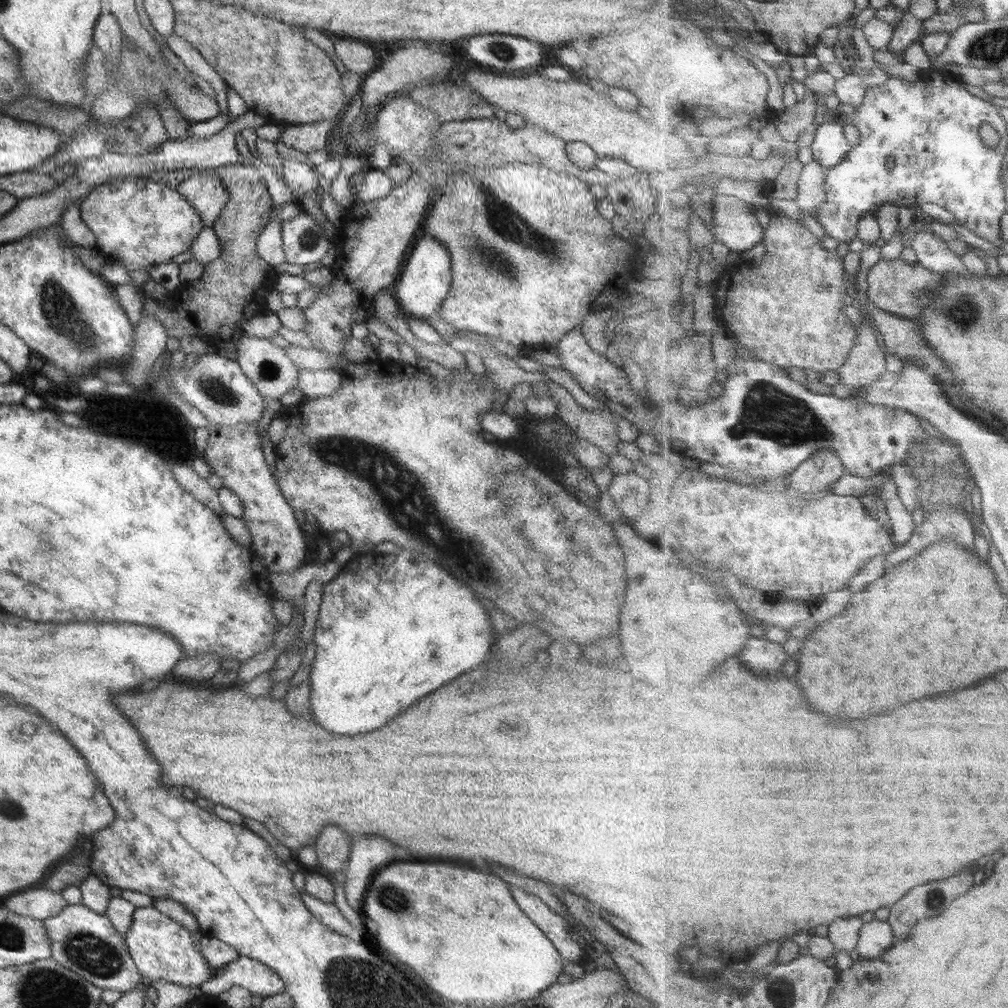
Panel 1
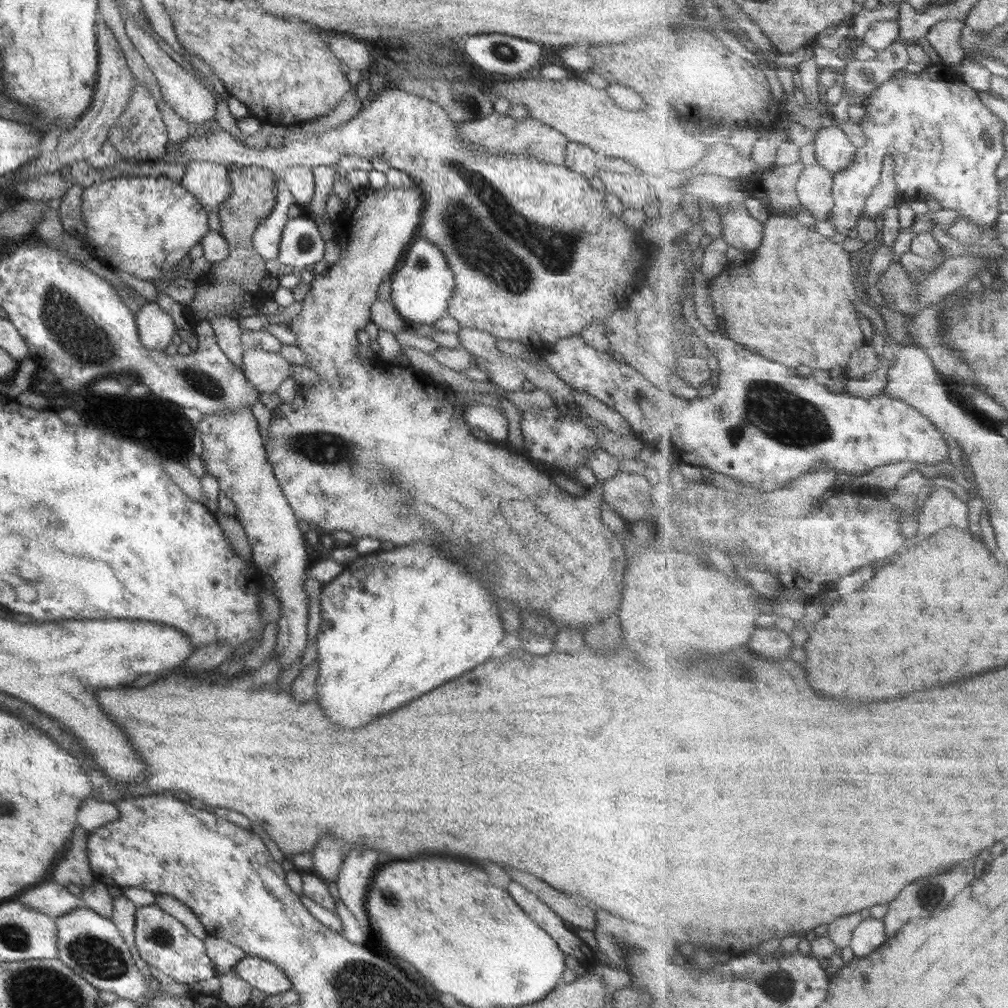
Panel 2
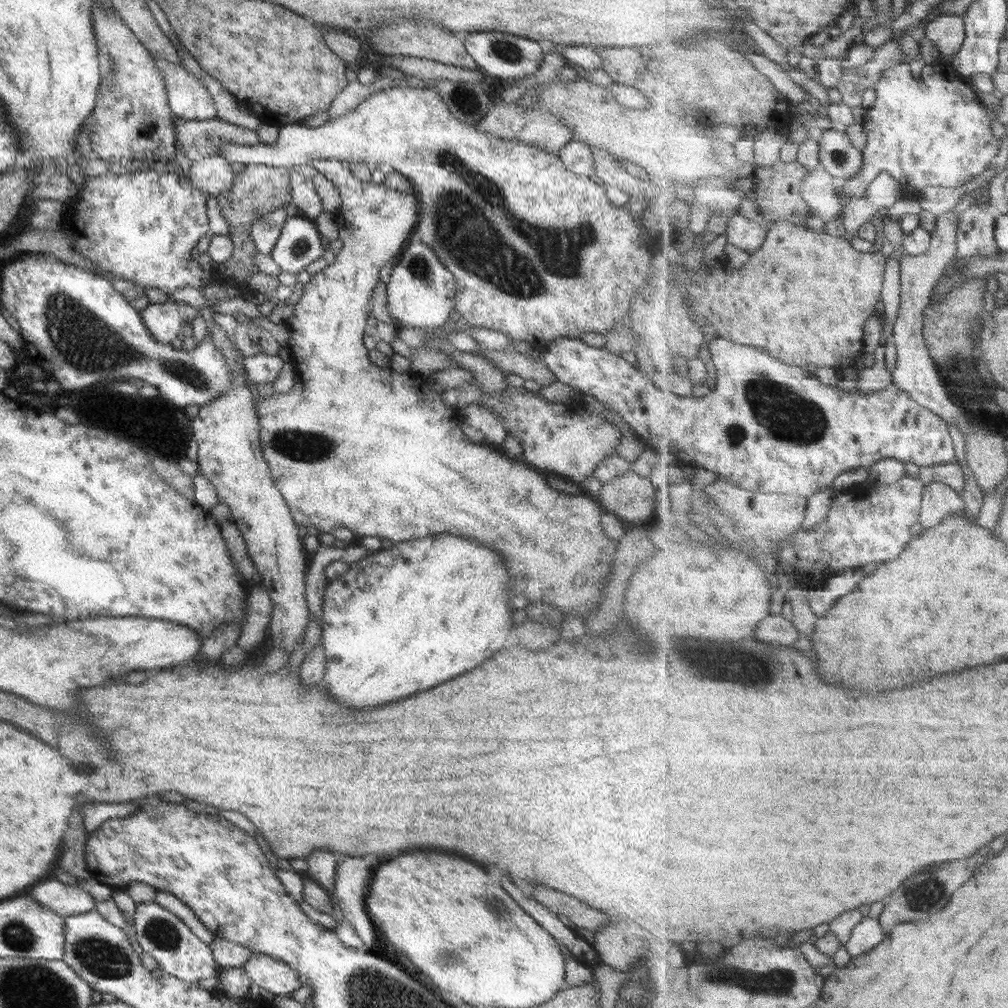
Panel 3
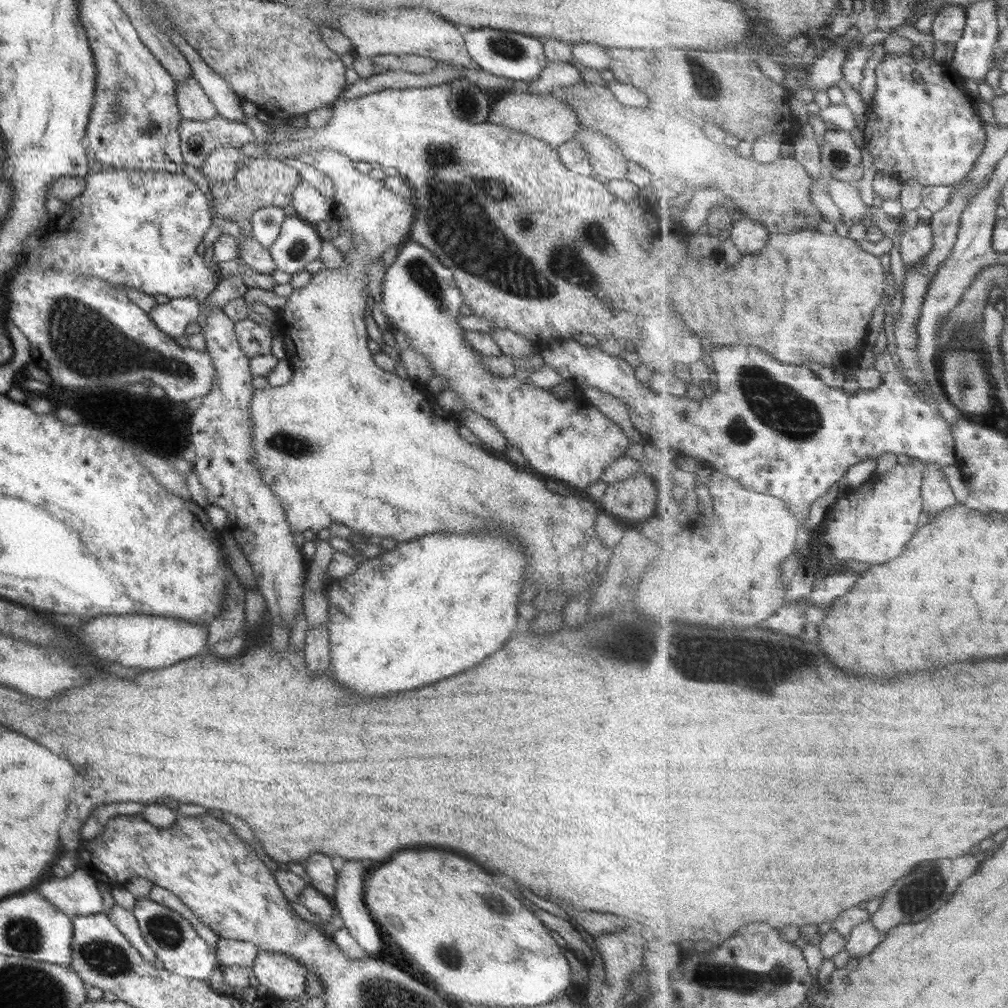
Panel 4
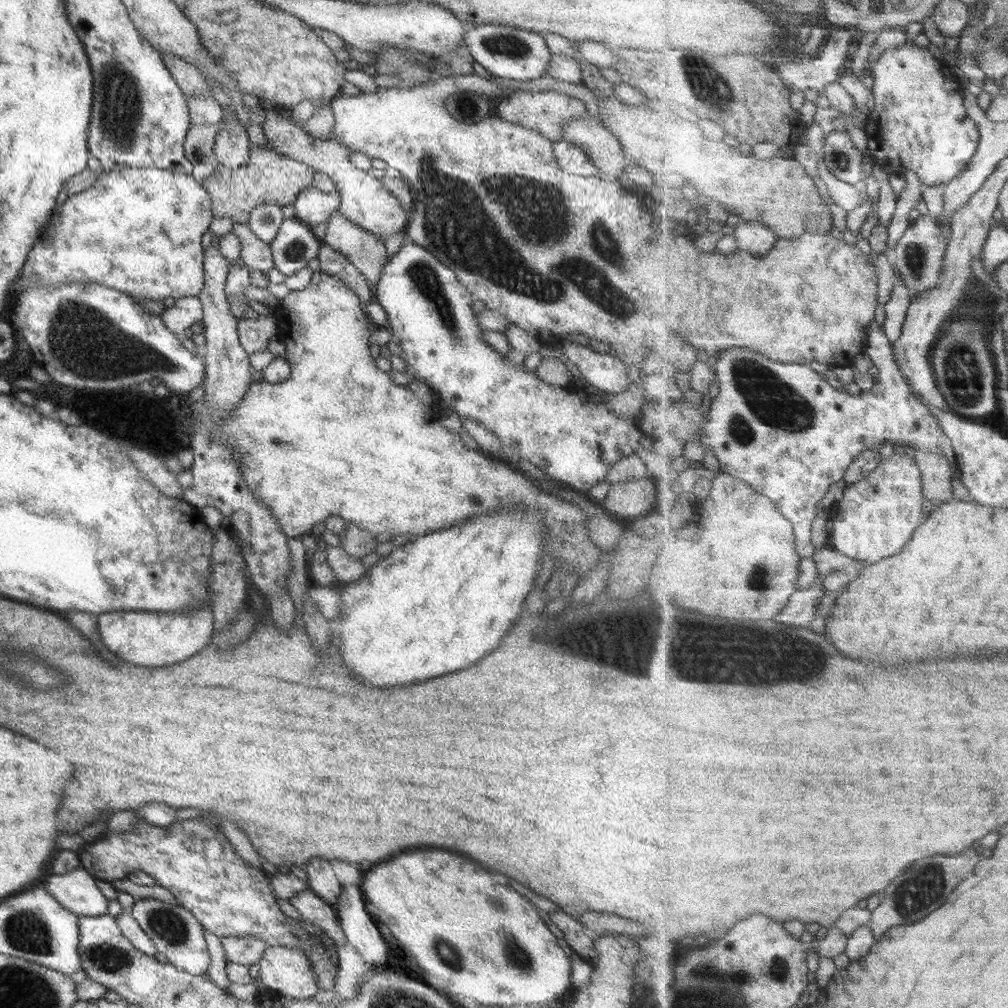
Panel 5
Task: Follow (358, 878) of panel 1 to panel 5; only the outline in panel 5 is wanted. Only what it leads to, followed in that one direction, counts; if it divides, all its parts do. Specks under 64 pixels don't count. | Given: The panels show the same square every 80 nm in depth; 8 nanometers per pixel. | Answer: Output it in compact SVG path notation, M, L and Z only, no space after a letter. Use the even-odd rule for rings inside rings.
M343 886L339 893L339 906L336 917L340 922L344 938L347 939L355 950L364 958L367 968L374 966L387 967L385 954L387 946L365 911L361 900L360 888L357 886Z

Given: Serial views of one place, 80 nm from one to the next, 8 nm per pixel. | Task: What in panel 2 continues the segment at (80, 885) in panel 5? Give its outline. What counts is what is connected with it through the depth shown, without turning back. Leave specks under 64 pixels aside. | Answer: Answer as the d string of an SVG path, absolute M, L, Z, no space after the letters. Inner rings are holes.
M47 882L47 884L41 884L41 886L21 894L16 900L26 908L54 918L79 907L78 902L81 901L81 898L71 895L61 885Z

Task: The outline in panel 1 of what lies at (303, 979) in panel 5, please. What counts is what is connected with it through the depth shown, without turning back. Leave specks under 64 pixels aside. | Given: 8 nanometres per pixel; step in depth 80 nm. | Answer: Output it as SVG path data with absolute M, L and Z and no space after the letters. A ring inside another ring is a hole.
M238 956L223 968L213 970L211 978L200 985L199 989L205 996L217 996L232 986L263 997L284 991L282 980L270 968L247 956Z

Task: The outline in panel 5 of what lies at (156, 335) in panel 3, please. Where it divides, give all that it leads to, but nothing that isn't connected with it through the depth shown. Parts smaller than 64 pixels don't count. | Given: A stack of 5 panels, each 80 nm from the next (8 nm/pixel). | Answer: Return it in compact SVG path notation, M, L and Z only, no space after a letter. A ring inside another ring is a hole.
M197 297L177 298L173 306L164 307L163 312L158 314L163 327L175 335L180 344L183 344L186 336L183 335L186 328L202 320L202 304Z

